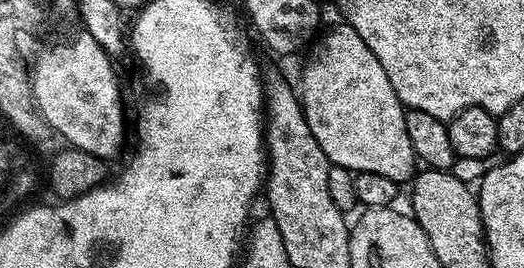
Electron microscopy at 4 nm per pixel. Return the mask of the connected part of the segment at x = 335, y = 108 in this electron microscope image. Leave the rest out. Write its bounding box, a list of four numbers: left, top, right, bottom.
[299,21,417,184]

